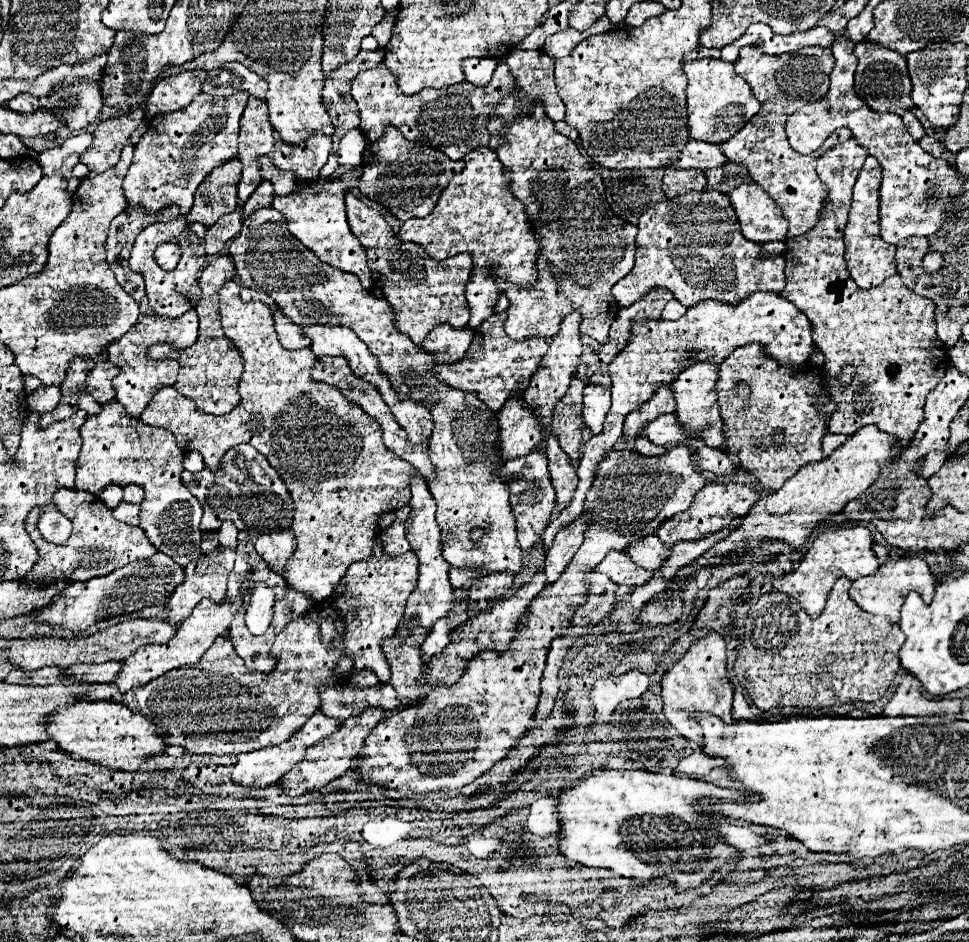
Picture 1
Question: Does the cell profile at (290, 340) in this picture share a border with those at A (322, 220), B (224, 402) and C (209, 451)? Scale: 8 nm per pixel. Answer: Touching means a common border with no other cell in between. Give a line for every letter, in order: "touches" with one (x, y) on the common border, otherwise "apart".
A: apart
B: apart
C: touches (278, 338)

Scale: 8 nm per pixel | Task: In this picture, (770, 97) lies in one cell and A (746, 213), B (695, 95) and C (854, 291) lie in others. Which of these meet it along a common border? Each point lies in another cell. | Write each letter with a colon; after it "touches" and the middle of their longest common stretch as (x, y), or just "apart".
A: touches (774, 203)
B: touches (754, 114)
C: touches (824, 187)

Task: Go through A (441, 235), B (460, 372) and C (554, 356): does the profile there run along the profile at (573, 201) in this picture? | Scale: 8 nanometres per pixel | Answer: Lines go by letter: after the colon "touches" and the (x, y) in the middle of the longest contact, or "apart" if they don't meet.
A: touches (533, 236)
B: touches (519, 339)
C: touches (568, 314)

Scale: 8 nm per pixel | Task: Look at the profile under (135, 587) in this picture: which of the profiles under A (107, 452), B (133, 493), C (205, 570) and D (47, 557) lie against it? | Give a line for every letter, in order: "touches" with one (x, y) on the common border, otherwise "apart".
A: touches (171, 558)
B: apart
C: touches (176, 587)
D: touches (115, 569)

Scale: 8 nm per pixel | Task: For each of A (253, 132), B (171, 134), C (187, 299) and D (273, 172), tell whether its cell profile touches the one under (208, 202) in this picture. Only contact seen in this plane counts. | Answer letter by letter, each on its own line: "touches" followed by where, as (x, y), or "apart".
A: touches (239, 178)
B: touches (203, 179)
C: touches (194, 222)
D: apart

